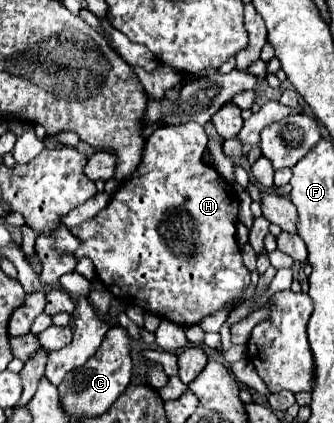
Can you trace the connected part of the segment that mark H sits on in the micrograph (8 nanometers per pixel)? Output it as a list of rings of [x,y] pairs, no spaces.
[[[196,122],[156,128],[146,140],[138,168],[118,184],[108,206],[100,210],[96,218],[70,228],[80,240],[74,258],[90,258],[98,280],[118,302],[138,306],[184,328],[222,310],[228,300],[238,298],[250,284],[250,274],[236,242],[240,202],[234,188],[204,162],[202,154],[206,144],[208,136]]]

